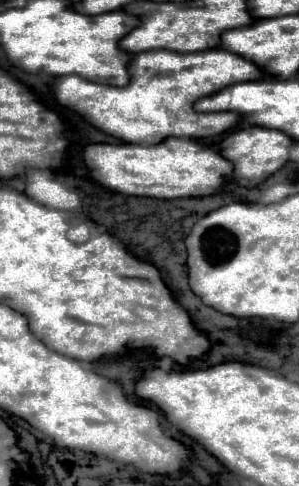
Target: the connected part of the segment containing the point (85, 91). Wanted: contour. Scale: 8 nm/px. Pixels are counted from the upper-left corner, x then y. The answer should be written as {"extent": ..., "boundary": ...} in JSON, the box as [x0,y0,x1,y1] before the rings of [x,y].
{"extent":[53,49,263,143],"boundary":[[[165,49],[145,51],[129,63],[131,83],[127,87],[93,83],[79,75],[59,77],[53,85],[55,97],[61,105],[75,109],[97,129],[123,139],[127,143],[163,143],[167,137],[215,137],[221,135],[241,121],[237,113],[197,113],[193,103],[203,95],[215,95],[223,87],[257,81],[263,75],[255,63],[247,63],[241,55],[225,49],[209,49],[199,53],[173,53]]]}

